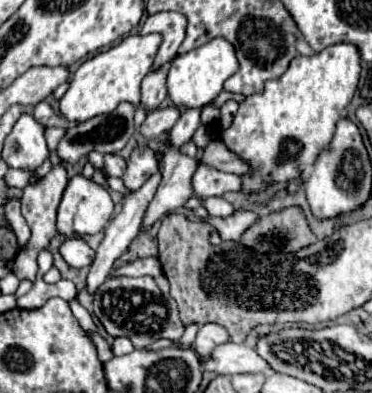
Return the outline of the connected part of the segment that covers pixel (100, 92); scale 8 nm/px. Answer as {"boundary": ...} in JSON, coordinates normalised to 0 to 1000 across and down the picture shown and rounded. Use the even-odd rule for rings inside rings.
{"boundary":[[[344,87],[285,132],[237,148],[188,198],[188,224],[161,254],[161,285],[183,310],[226,310],[269,290],[296,290],[323,260],[376,265],[376,209],[398,188],[435,112],[430,87]]]}

